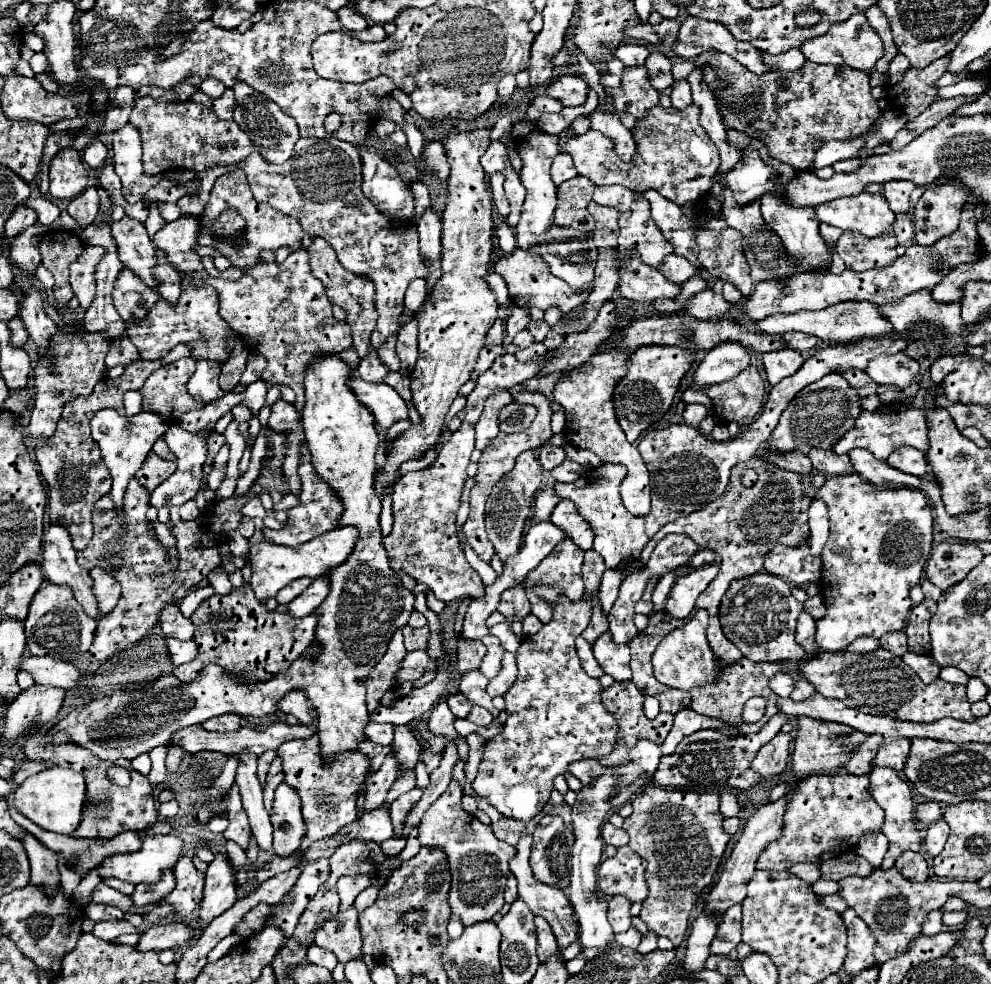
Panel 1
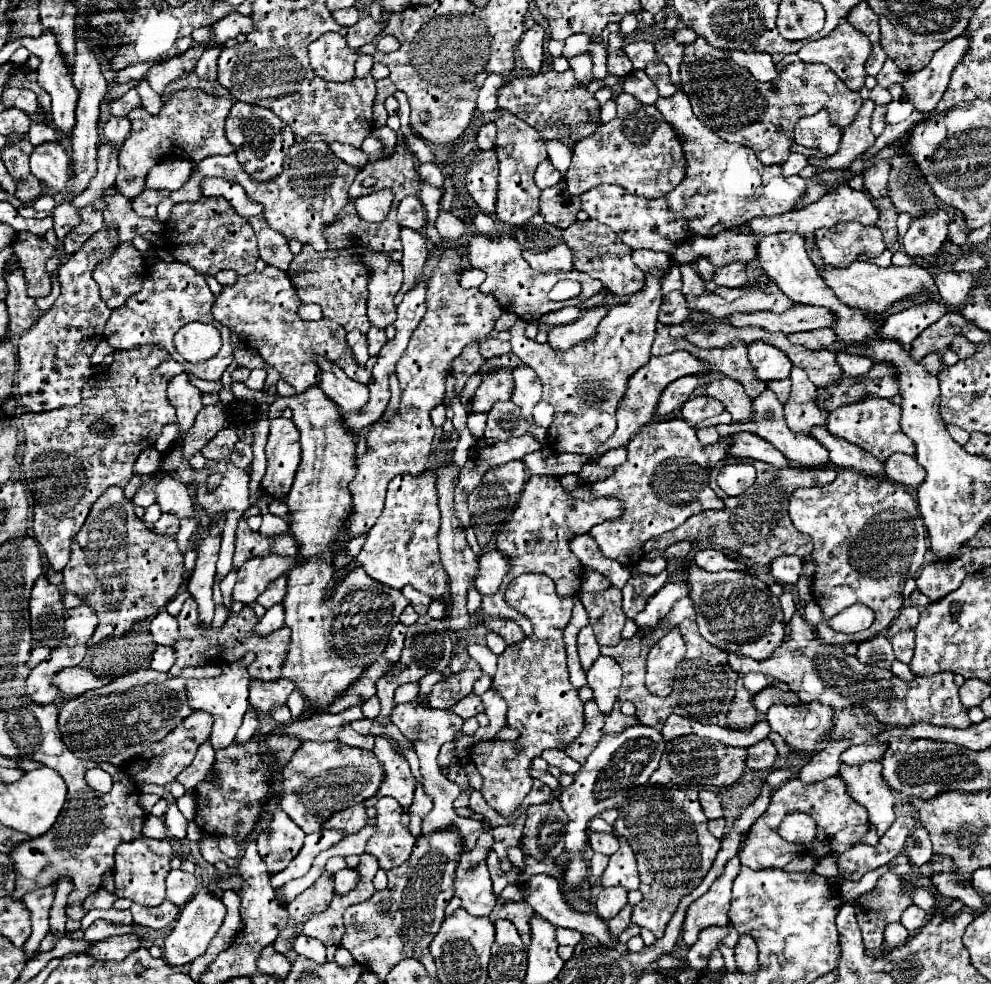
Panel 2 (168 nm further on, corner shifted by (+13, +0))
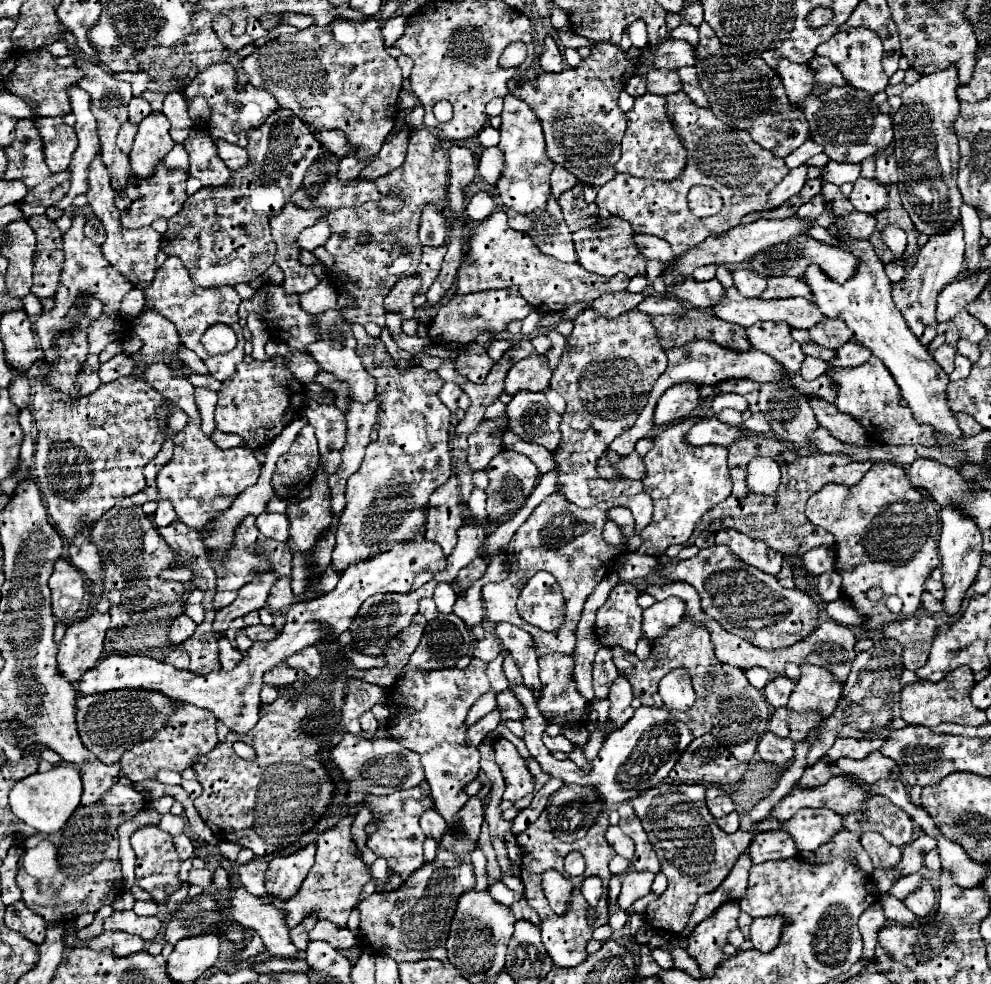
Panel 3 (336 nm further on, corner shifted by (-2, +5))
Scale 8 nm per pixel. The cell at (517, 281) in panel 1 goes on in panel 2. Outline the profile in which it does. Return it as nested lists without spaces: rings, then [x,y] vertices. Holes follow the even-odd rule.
[[[475,233],[469,243],[467,243],[467,259],[471,263],[471,267],[485,271],[485,281],[481,285],[483,293],[491,293],[497,297],[497,301],[501,303],[501,307],[509,313],[515,313],[519,319],[523,321],[537,321],[541,315],[557,311],[565,305],[577,305],[585,299],[589,299],[591,295],[595,295],[597,291],[601,291],[601,281],[591,279],[587,273],[579,273],[579,271],[547,271],[547,273],[539,273],[533,271],[531,265],[521,257],[521,249],[517,245],[517,241],[503,233],[503,235],[479,235]],[[561,279],[575,279],[581,283],[581,293],[573,299],[573,303],[563,301],[563,303],[555,303],[551,301],[547,295],[551,291],[551,287],[561,281]]]

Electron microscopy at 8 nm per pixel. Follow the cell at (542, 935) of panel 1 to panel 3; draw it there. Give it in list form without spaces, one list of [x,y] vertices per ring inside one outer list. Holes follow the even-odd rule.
[[[522,898],[522,900],[514,902],[514,904],[510,906],[510,910],[514,912],[514,916],[516,916],[518,920],[530,920],[532,924],[540,926],[540,918],[538,918],[538,914],[532,910],[532,906],[528,904],[528,900],[526,900],[526,898]]]

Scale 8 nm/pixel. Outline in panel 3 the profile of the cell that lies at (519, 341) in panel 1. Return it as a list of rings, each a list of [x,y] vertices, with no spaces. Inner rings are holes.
[[[492,340],[490,344],[488,344],[488,354],[490,354],[490,358],[496,362],[496,360],[500,360],[500,356],[508,350],[508,348],[512,348],[514,346],[514,342],[510,342],[510,340]]]

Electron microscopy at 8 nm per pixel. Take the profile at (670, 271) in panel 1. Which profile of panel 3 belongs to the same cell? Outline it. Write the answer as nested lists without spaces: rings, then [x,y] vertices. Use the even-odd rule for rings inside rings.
[[[636,234],[636,244],[640,248],[640,252],[650,258],[650,260],[672,260],[674,258],[674,252],[672,252],[672,246],[658,238],[658,236],[644,236],[644,234]]]

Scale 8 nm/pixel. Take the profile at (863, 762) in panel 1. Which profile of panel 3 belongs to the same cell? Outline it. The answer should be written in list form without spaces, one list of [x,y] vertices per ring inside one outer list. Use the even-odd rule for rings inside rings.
[[[826,758],[818,760],[814,766],[806,768],[806,772],[804,772],[804,776],[800,778],[798,786],[802,786],[802,788],[822,786],[824,782],[828,782],[828,778],[832,778],[832,766],[834,766],[834,764],[832,764],[830,760],[826,760]]]

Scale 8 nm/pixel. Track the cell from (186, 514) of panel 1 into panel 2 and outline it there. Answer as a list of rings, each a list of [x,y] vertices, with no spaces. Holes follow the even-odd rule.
[[[163,513],[161,519],[153,525],[153,531],[157,535],[175,535],[179,531],[179,517],[171,513]]]

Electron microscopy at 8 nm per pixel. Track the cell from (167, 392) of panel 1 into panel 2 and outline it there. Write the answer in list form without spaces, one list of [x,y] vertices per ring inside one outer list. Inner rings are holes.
[[[171,359],[171,361],[165,361],[165,363],[159,367],[159,371],[161,371],[167,379],[171,379],[171,377],[183,373],[184,369],[181,363]]]

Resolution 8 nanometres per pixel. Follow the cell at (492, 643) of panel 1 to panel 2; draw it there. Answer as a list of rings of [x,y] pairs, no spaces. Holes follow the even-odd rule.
[[[471,659],[465,665],[465,669],[461,669],[461,673],[449,675],[442,681],[435,683],[427,697],[419,695],[417,703],[421,705],[425,701],[433,709],[449,709],[473,691],[473,683],[479,679],[479,675],[481,675],[481,667],[479,667],[477,661]]]

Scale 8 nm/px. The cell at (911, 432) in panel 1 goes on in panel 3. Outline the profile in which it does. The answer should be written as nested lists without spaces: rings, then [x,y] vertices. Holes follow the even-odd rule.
[[[872,358],[868,364],[862,364],[856,368],[834,368],[834,372],[828,370],[828,374],[840,386],[836,402],[834,402],[836,408],[852,416],[866,430],[870,442],[890,444],[890,446],[902,446],[902,444],[936,446],[932,428],[924,428],[922,424],[916,424],[916,420],[912,418],[912,412],[906,406],[900,406],[898,402],[900,388],[894,382],[888,368],[882,364],[882,360]]]

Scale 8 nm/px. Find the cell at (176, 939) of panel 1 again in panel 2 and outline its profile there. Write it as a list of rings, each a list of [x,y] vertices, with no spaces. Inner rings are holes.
[[[135,933],[131,935],[117,935],[117,937],[107,937],[105,941],[95,941],[89,945],[85,953],[91,957],[97,957],[99,961],[121,961],[135,949],[139,949],[143,939],[139,939]]]

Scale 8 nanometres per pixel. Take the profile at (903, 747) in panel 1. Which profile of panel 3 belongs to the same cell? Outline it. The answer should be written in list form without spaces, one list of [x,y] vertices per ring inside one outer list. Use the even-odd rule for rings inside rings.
[[[838,738],[834,742],[834,746],[828,750],[828,758],[832,762],[836,762],[838,758],[846,756],[846,758],[854,758],[860,760],[876,750],[880,750],[884,744],[882,738],[874,738],[874,740],[854,740],[854,738]]]

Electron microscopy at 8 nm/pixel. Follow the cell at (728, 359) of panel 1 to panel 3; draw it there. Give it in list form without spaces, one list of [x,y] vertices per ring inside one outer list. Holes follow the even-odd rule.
[[[676,384],[664,392],[664,396],[658,400],[654,424],[664,426],[674,420],[688,418],[692,410],[698,406],[700,400],[700,386],[698,384]]]

